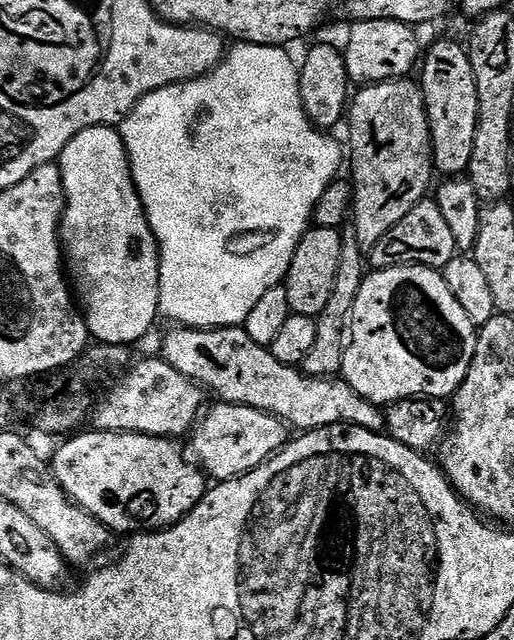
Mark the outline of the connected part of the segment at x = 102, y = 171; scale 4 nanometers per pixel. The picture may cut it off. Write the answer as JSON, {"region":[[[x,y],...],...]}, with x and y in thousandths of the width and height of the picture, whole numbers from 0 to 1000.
{"region":[[[179,198],[161,202],[123,233],[115,250],[119,275],[123,277],[123,295],[126,297],[126,331],[119,341],[119,383],[123,388],[123,411],[130,419],[130,434],[138,444],[138,453],[154,475],[154,484],[165,494],[165,506],[173,516],[175,525],[191,538],[206,536],[208,539],[232,539],[233,542],[251,542],[267,536],[298,511],[298,503],[307,503],[309,488],[309,420],[311,402],[305,389],[305,372],[294,358],[290,342],[278,327],[278,314],[267,300],[267,291],[255,270],[255,252],[243,231],[243,222],[235,219],[235,206],[228,198]]]}

